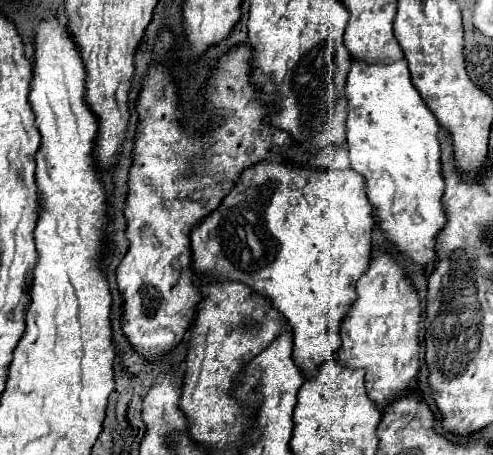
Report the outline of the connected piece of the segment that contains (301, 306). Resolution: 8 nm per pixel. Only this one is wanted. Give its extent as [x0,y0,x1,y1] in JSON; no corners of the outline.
[191,159,373,379]

